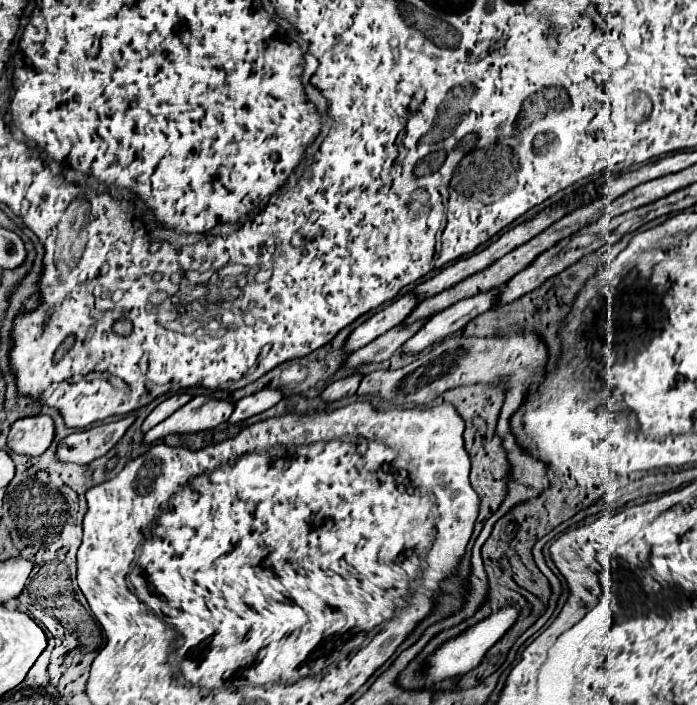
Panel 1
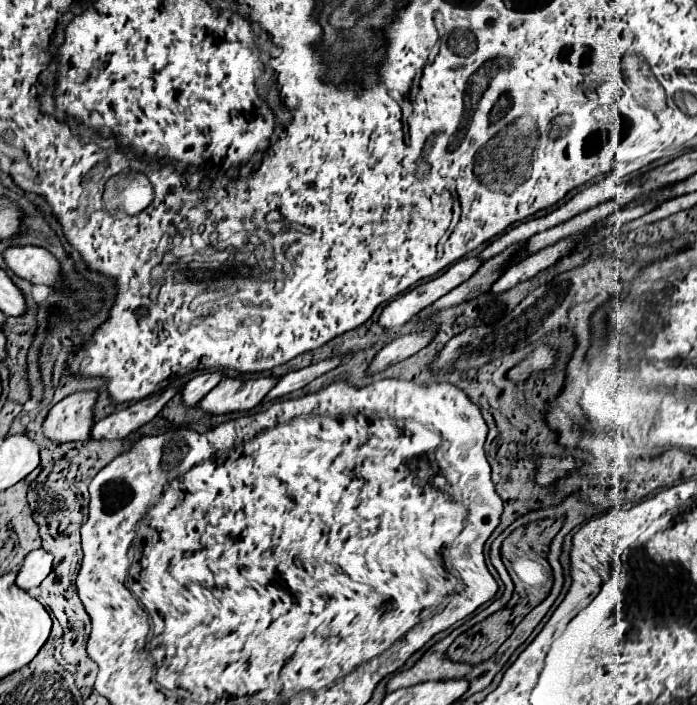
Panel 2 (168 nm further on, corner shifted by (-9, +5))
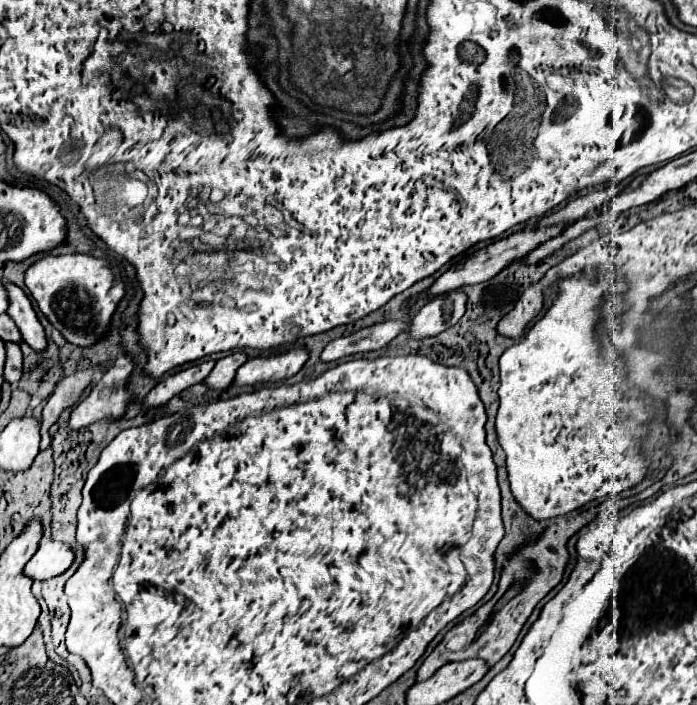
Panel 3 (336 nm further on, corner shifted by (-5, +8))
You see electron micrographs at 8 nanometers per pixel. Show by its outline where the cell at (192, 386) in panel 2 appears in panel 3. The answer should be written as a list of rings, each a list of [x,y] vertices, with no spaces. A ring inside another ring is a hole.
[[[235,352],[235,354],[229,354],[229,356],[221,358],[221,360],[215,364],[213,372],[205,378],[205,384],[207,384],[209,388],[217,388],[217,390],[227,388],[227,386],[235,380],[237,368],[243,366],[243,364],[247,362],[247,358],[249,358],[249,356],[247,356],[245,352]]]

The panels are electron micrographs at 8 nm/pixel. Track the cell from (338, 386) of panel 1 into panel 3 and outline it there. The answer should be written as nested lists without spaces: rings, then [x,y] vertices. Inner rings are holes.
[[[451,290],[447,294],[435,296],[413,316],[409,334],[413,338],[427,338],[447,330],[465,314],[465,304],[467,294],[463,290]]]

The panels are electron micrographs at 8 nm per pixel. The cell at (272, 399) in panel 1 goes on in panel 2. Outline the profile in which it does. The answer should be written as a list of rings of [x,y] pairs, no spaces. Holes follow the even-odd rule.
[[[327,359],[327,361],[317,363],[317,365],[311,365],[311,367],[305,367],[305,369],[295,371],[295,373],[283,375],[283,377],[277,381],[277,385],[265,395],[265,399],[261,401],[261,405],[271,403],[271,401],[275,401],[275,399],[279,399],[279,397],[283,397],[283,395],[289,395],[289,393],[293,393],[293,391],[305,387],[305,385],[311,383],[315,377],[319,377],[319,375],[323,375],[323,373],[327,373],[327,371],[331,371],[331,369],[335,369],[339,363],[341,363],[341,359]]]

